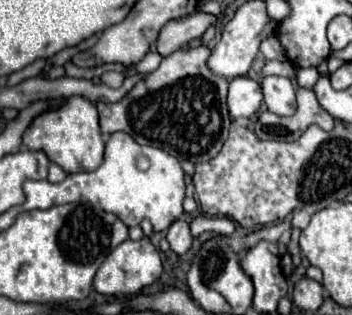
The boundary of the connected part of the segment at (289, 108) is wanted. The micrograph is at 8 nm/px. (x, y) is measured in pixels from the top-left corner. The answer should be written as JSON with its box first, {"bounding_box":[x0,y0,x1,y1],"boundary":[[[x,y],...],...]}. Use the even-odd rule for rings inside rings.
{"bounding_box":[260,75,296,115],"boundary":[[[266,75],[260,83],[264,93],[264,103],[268,111],[276,115],[294,115],[296,111],[296,97],[290,79],[278,75]]]}

